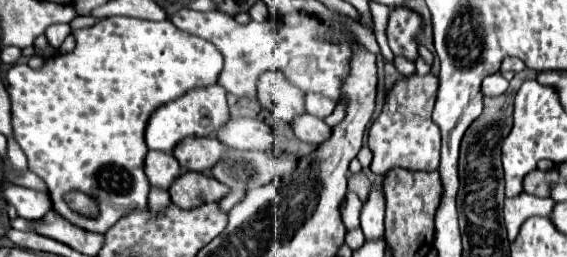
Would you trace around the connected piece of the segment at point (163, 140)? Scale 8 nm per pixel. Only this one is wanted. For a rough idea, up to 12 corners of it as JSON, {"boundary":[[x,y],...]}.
{"boundary":[[219,84],[191,90],[151,116],[149,150],[173,152],[231,120]]}

